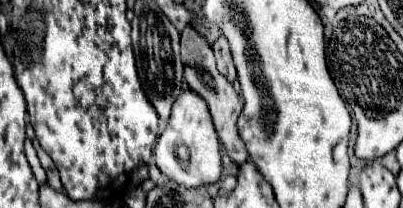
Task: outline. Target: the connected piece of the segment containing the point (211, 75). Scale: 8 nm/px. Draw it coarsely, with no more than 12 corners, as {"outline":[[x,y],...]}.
{"outline":[[195,29],[181,33],[185,81],[207,101],[225,153],[249,157],[237,119],[243,97],[217,71]]}

